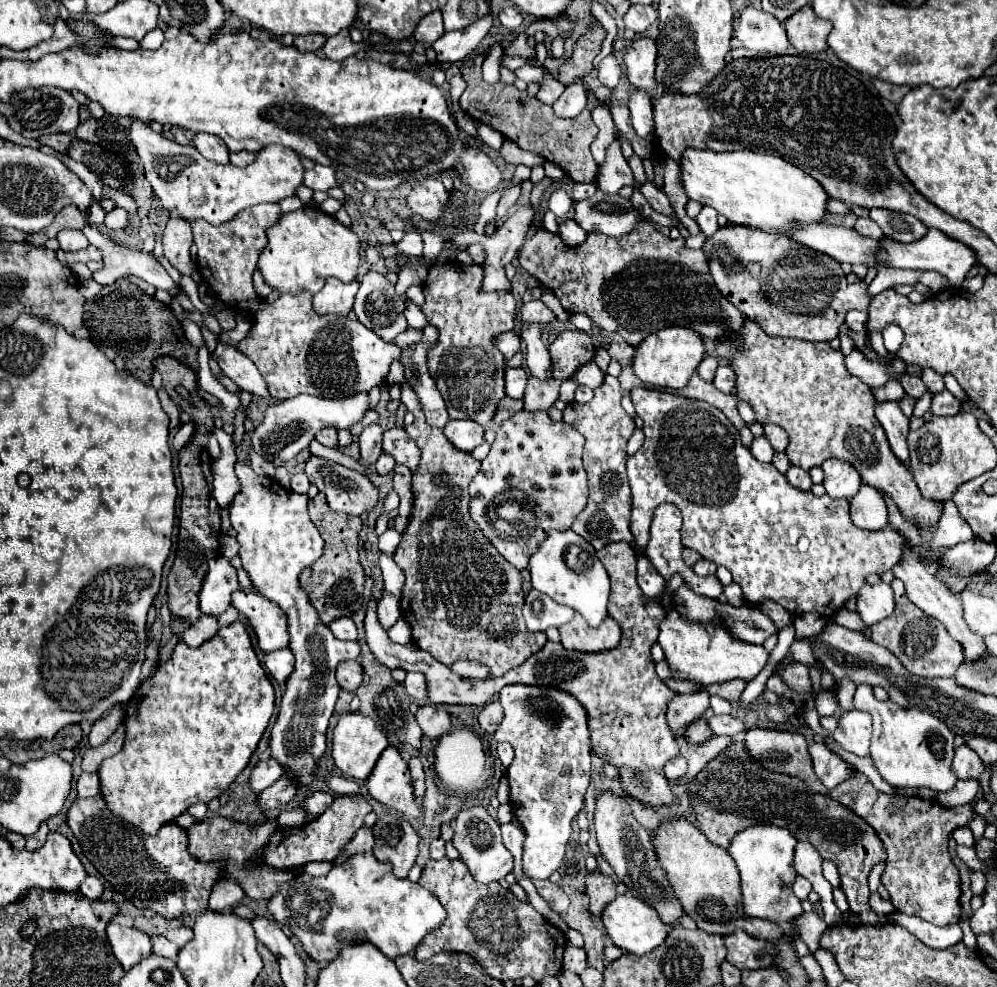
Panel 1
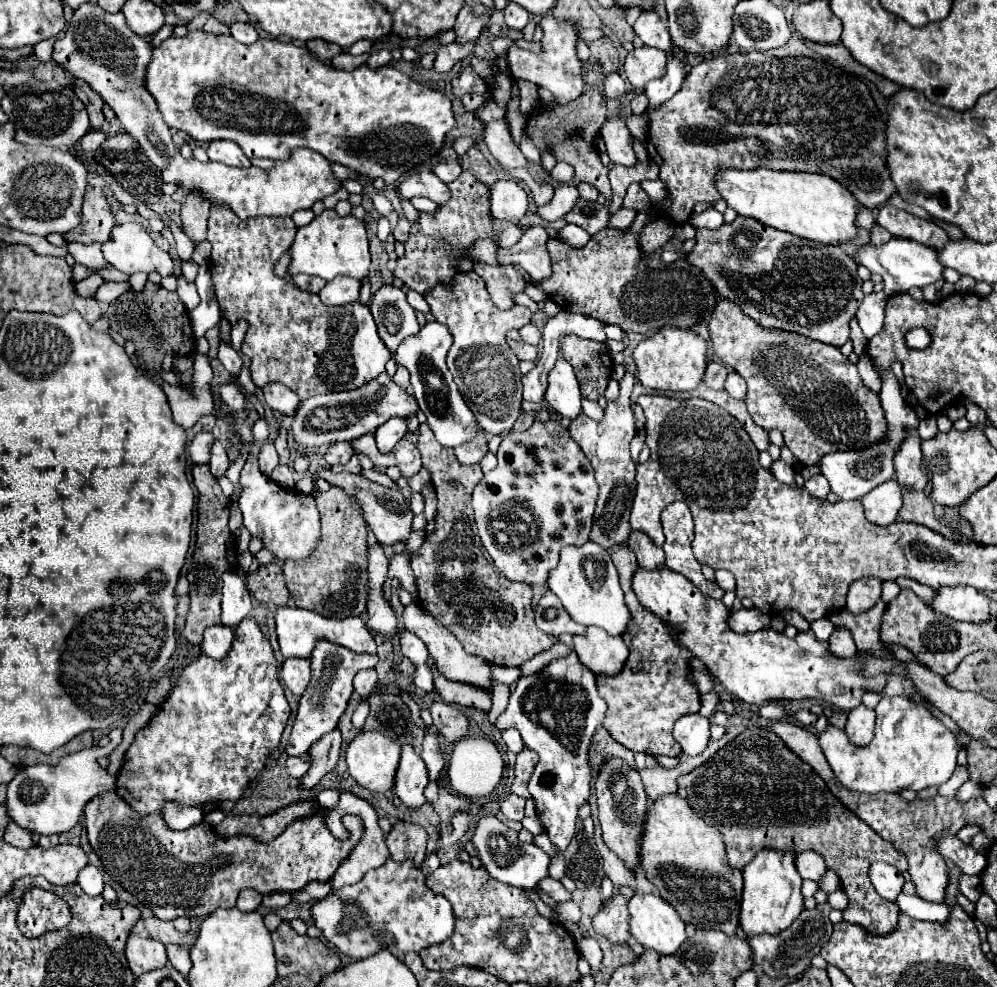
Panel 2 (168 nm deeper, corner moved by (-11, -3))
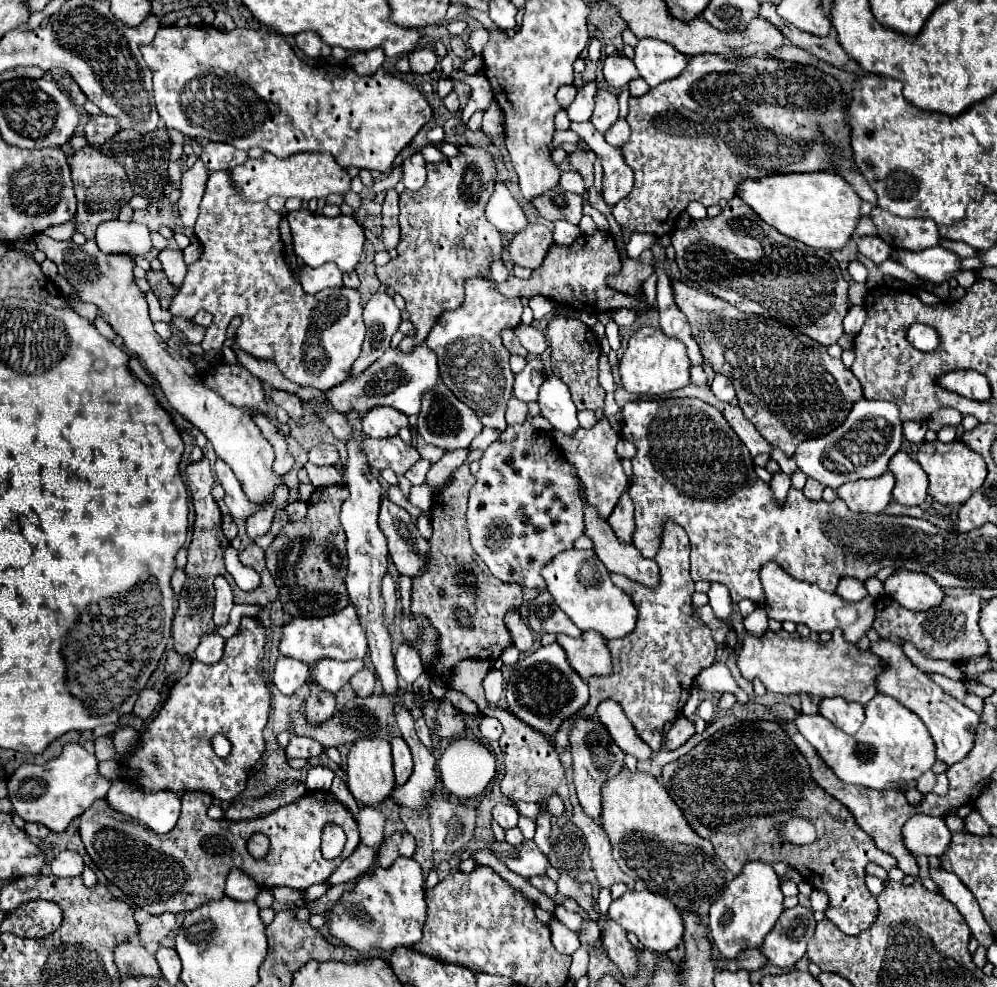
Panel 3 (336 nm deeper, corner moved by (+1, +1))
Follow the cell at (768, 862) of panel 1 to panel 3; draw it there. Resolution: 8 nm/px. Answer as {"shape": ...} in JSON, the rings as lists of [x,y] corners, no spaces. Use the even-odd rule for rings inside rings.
{"shape":[[[748,862],[742,874],[728,884],[720,900],[716,900],[710,908],[710,938],[720,954],[724,958],[734,958],[746,948],[758,948],[784,912],[782,900],[784,896],[780,894],[780,880],[774,868],[764,862]]]}

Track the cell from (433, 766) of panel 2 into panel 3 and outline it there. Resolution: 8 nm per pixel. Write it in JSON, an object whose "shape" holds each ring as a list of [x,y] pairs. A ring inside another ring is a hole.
{"shape":[[[418,718],[418,720],[416,720],[416,734],[418,734],[418,738],[422,740],[422,744],[424,744],[426,748],[432,748],[430,730],[428,730],[428,726],[426,726],[426,722],[424,722],[422,718]]]}

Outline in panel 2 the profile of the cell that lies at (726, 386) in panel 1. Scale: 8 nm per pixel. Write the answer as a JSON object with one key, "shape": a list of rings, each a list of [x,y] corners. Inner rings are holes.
{"shape":[[[730,372],[728,378],[726,378],[724,390],[726,390],[732,398],[736,398],[736,400],[744,400],[744,396],[746,396],[746,384],[744,384],[744,378],[742,378],[738,372]]]}

